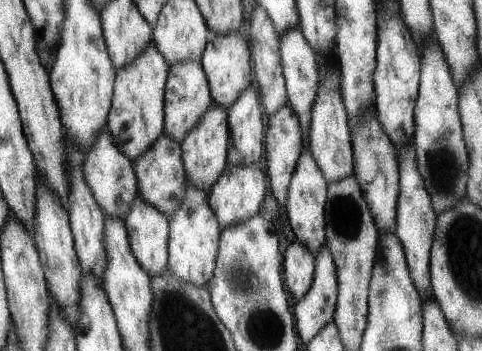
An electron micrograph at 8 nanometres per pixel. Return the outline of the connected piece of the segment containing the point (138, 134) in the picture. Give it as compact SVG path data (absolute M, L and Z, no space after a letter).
M151 42L129 62L115 70L111 106L104 130L109 131L113 144L131 162L139 158L163 131L163 99L168 64Z

